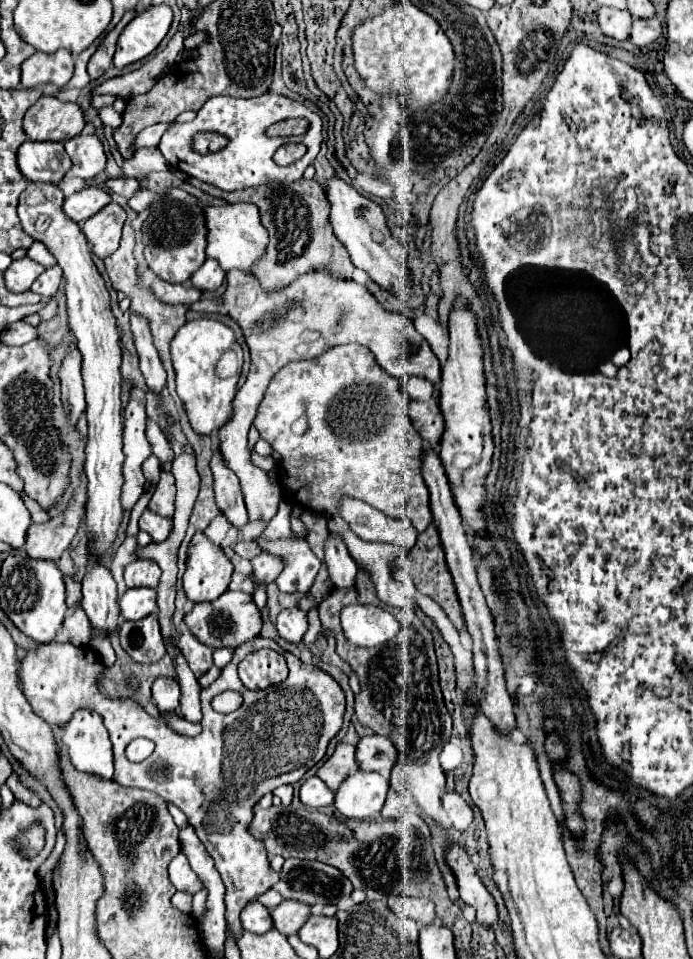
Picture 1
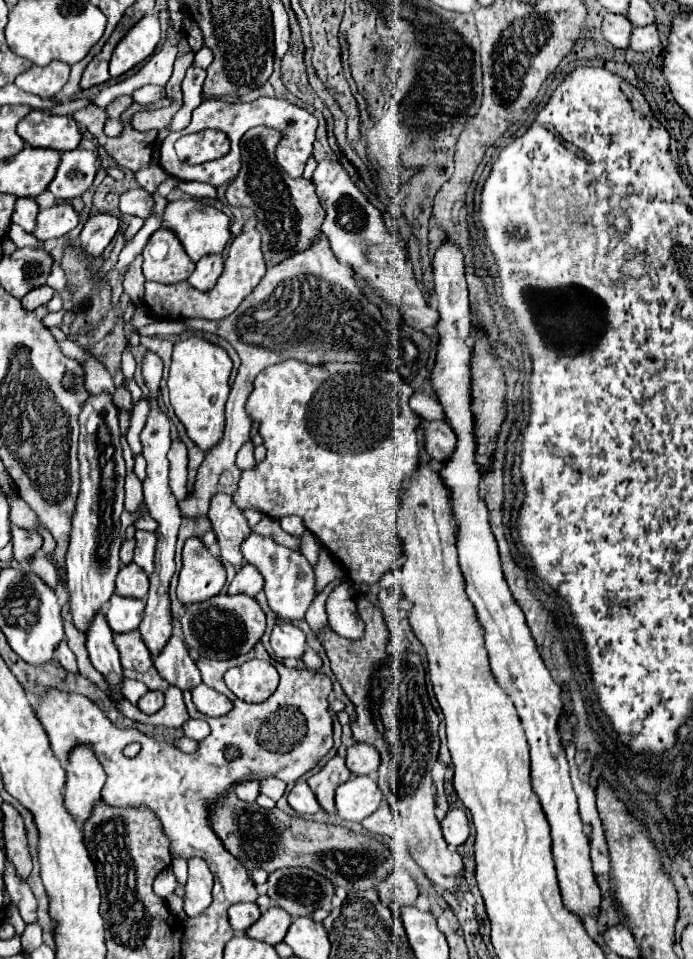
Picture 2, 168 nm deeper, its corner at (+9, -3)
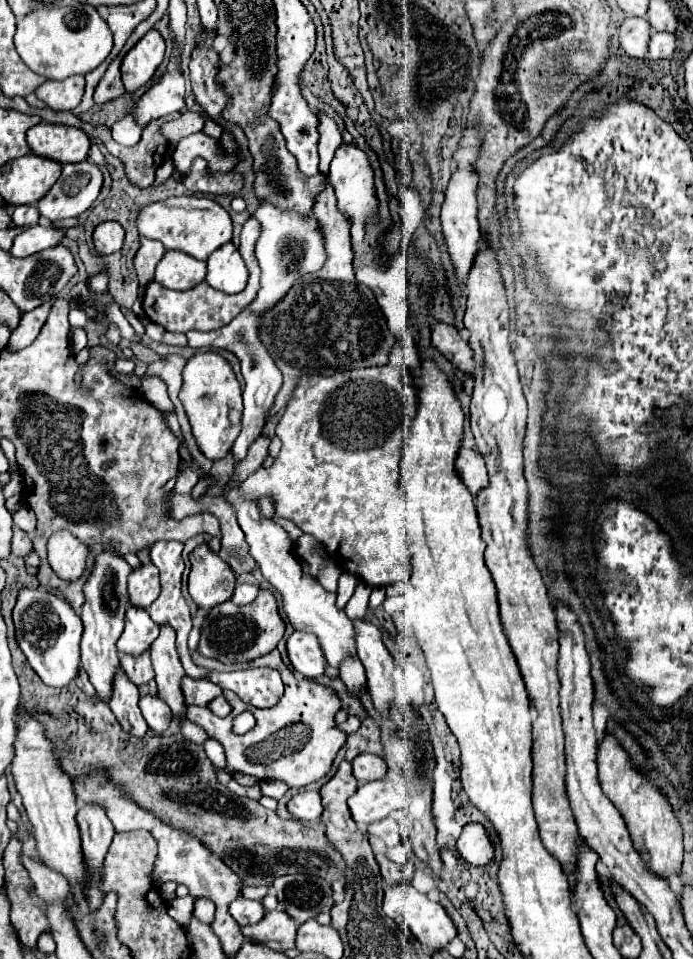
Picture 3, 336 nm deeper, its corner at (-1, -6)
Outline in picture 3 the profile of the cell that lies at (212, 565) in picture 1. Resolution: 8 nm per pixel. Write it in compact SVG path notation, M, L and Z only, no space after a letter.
M199 545L191 551L189 561L189 595L197 607L211 609L231 599L235 575L217 553L213 553L207 545Z

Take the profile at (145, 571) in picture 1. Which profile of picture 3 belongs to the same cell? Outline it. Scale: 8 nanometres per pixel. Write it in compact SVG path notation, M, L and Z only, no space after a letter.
M141 565L129 575L129 601L135 607L149 607L159 597L159 571L155 565Z

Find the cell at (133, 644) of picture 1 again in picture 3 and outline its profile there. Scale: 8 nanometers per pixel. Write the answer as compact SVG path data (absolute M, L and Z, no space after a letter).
M145 651L143 655L121 655L121 669L127 673L127 677L135 685L149 683L155 677L151 659L149 659L149 651Z

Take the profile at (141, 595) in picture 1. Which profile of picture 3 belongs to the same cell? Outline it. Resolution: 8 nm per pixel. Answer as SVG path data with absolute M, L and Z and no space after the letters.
M129 607L125 613L125 629L117 641L117 649L121 653L139 655L151 647L151 643L159 635L159 625L147 615L143 607Z

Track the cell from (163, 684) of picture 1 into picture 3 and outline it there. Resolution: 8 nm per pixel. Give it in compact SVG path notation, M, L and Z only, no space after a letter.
M143 695L139 699L139 707L141 707L141 713L151 731L163 733L169 727L173 715L171 715L171 709L167 707L167 703L163 703L163 699L159 699L157 695Z

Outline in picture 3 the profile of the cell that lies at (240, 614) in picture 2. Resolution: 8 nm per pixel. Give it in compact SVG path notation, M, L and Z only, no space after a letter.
M259 591L259 597L249 605L239 607L233 601L225 601L209 611L205 623L201 625L199 653L205 657L219 659L221 663L253 661L261 655L271 653L283 637L283 631L285 623L277 611L275 595L271 591Z

